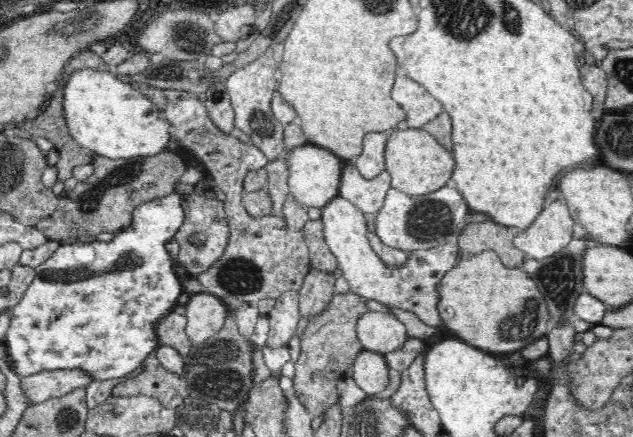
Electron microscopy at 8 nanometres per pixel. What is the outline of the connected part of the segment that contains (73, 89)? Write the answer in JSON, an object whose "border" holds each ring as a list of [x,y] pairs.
{"border":[[[87,67],[73,71],[63,87],[62,112],[66,127],[75,141],[100,156],[139,161],[141,158],[158,154],[160,150],[170,148],[168,147],[169,141],[173,140],[172,135],[170,135],[170,123],[165,117],[159,115],[158,107],[135,85],[119,80],[112,74],[112,70],[100,71]]]}

